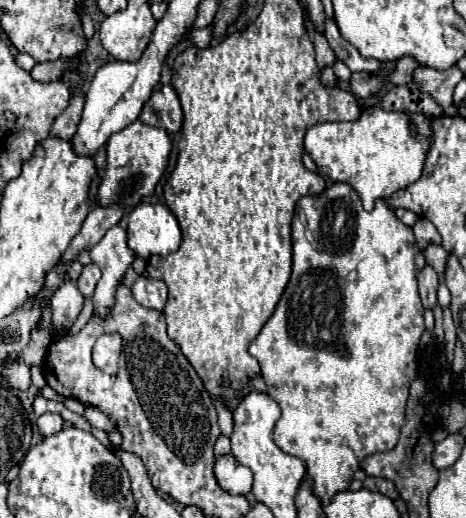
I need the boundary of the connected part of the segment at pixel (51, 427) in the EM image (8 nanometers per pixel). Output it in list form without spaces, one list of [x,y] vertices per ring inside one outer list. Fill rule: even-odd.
[[[44,413],[44,415],[38,417],[36,425],[38,425],[40,435],[42,435],[42,437],[48,437],[48,435],[58,433],[58,431],[64,427],[64,419],[62,419],[58,413]]]

